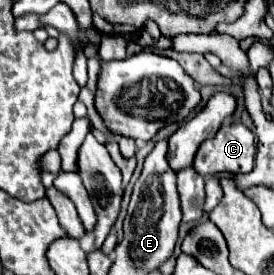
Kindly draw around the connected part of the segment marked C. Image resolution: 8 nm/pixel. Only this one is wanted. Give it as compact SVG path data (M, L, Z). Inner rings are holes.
M225 123L215 137L207 139L197 155L193 167L203 177L233 171L249 173L255 165L255 135L243 123Z

